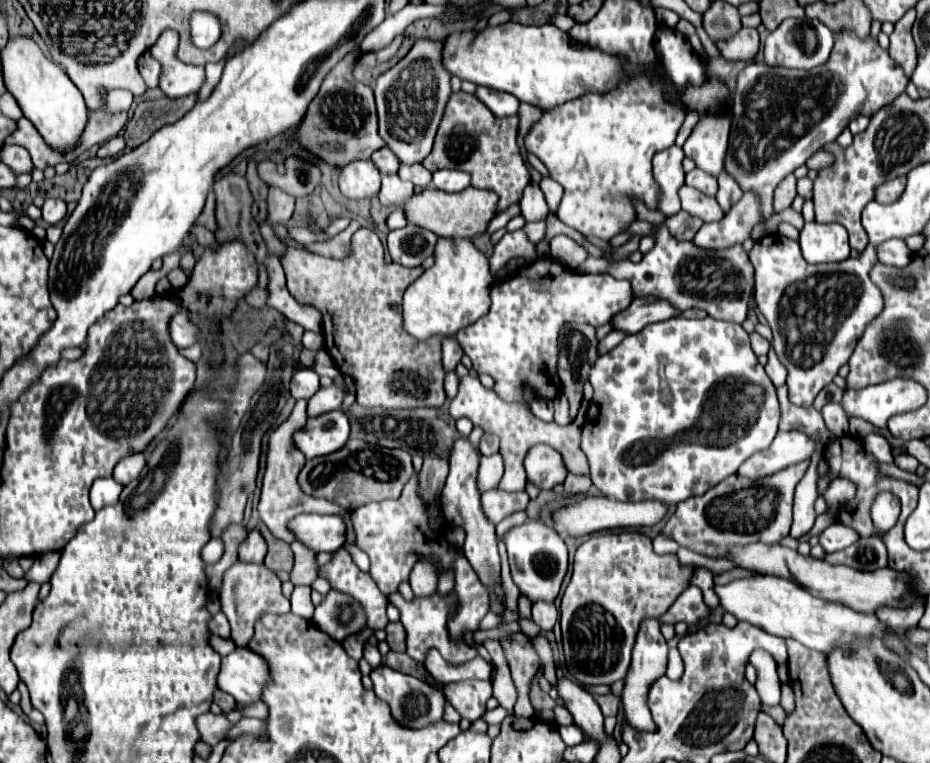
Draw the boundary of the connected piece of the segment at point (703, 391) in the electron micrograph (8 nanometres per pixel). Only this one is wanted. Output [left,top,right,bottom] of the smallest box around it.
[581,318,779,506]

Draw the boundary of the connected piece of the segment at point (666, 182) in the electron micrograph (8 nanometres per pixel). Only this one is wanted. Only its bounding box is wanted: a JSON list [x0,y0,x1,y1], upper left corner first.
[653,146,685,216]

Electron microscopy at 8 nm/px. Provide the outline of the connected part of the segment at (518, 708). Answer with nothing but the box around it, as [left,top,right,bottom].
[499,632,541,716]

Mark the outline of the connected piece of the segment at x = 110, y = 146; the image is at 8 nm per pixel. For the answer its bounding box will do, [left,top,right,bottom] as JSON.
[97,134,125,158]

